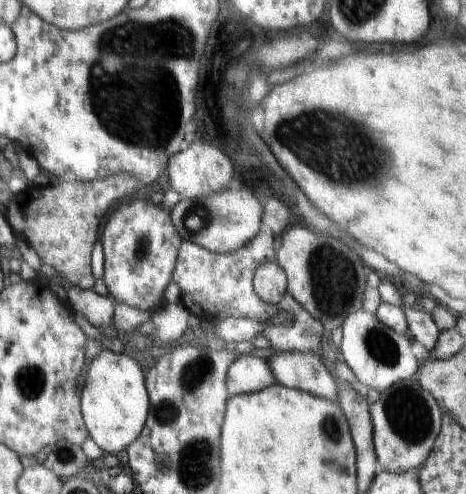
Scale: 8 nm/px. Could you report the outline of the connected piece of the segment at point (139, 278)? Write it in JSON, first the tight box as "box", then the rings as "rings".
{"box":[101,195,180,311],"rings":[[[145,195],[132,203],[121,204],[107,219],[101,245],[104,251],[103,279],[114,303],[126,303],[141,311],[153,309],[171,281],[176,269],[177,249],[180,249],[179,232],[171,223],[169,211],[161,205],[155,207]]]}

